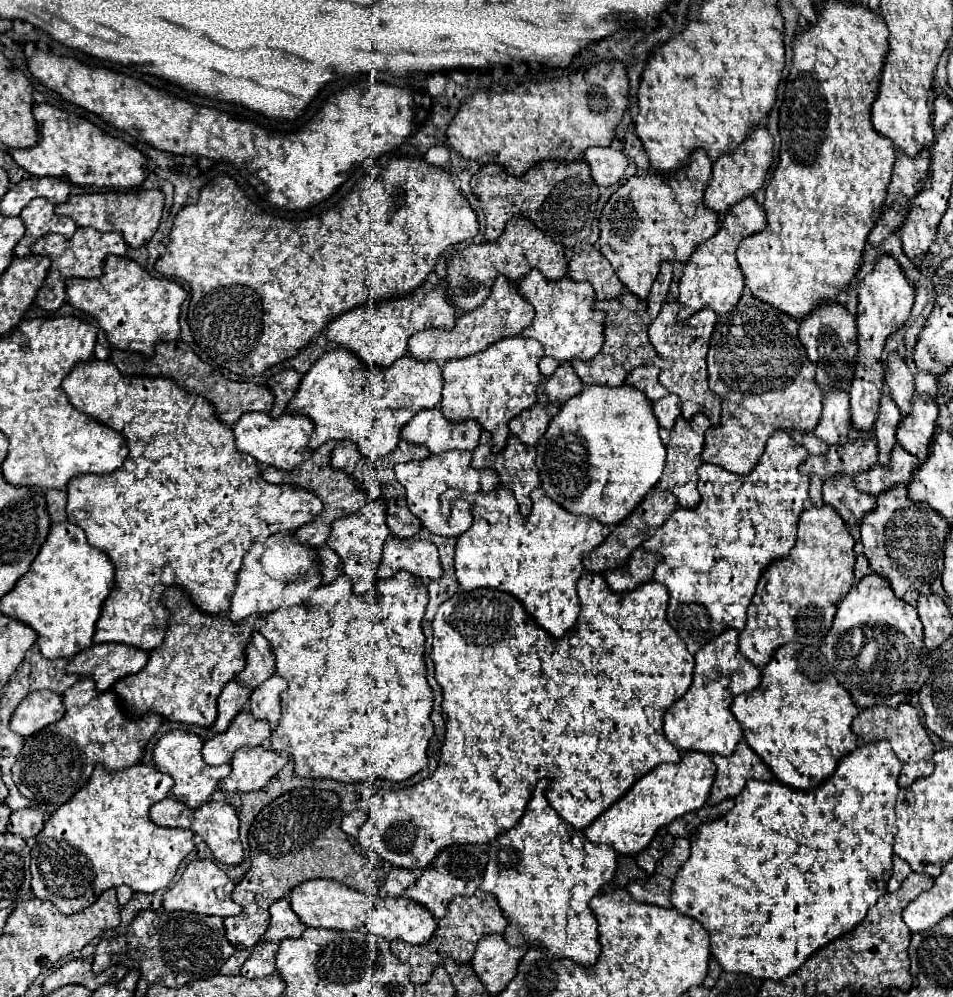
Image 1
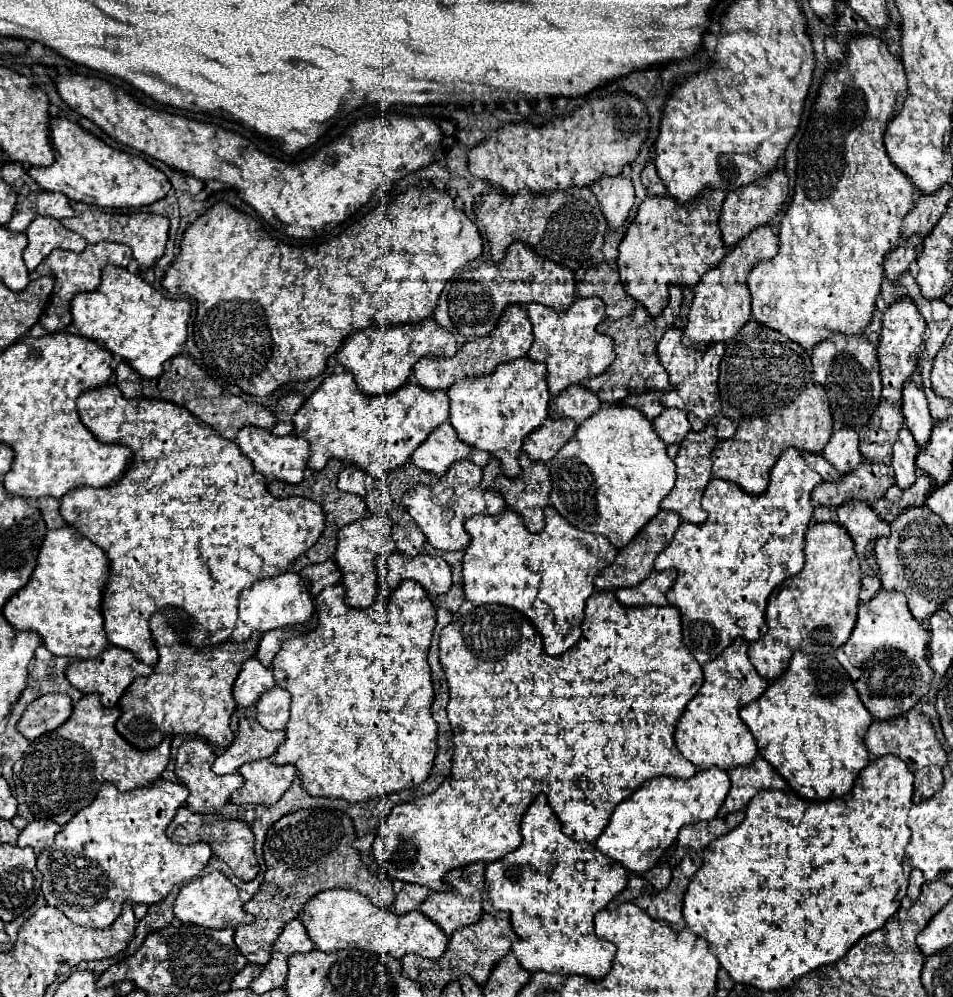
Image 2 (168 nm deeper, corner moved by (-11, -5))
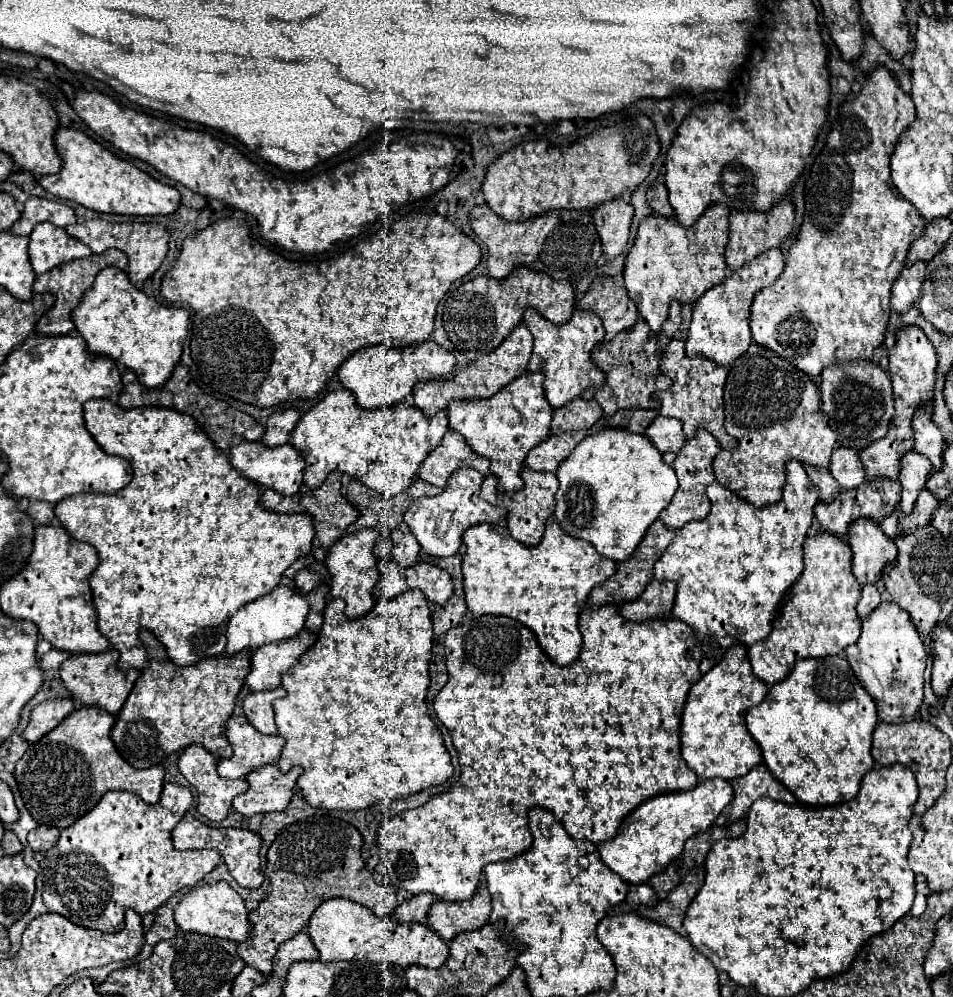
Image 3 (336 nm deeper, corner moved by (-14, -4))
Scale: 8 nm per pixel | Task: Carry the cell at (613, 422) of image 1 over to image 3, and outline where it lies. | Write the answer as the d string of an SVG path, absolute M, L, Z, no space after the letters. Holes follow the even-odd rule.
M605 429L595 435L589 435L581 445L575 447L575 453L559 465L559 491L557 491L557 509L555 519L561 529L581 541L591 543L599 553L615 563L625 561L641 543L649 525L659 517L677 491L677 475L673 467L665 465L661 453L637 433L623 433L623 429Z

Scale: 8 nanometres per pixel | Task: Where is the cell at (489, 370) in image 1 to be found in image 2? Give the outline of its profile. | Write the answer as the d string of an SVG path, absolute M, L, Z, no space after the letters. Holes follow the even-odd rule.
M522 356L496 366L490 374L462 378L456 386L448 388L450 424L458 432L458 438L468 446L496 456L508 478L514 478L520 472L518 456L524 438L548 418L550 392L546 374L548 370L544 362L534 362L528 356Z

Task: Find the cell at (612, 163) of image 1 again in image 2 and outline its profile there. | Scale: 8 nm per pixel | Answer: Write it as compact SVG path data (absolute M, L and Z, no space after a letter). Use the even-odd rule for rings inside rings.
M602 176L592 184L592 192L602 206L608 224L618 228L634 204L632 180L624 176Z

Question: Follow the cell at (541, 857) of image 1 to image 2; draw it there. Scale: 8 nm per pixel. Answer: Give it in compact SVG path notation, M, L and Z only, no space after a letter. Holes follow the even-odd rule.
M538 794L526 810L520 832L522 844L516 852L486 866L484 912L510 912L512 928L522 940L514 942L512 950L526 970L604 978L612 966L616 946L596 936L594 916L626 888L626 868L594 850L592 844L568 838L546 794Z

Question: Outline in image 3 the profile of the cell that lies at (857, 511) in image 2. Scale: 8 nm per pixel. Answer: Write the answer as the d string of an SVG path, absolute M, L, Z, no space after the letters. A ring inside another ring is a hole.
M859 521L851 525L847 541L853 551L853 575L861 585L877 583L885 565L895 563L897 547L877 525Z

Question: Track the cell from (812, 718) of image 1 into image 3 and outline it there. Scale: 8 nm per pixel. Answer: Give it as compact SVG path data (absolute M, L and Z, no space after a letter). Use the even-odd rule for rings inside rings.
M821 657L797 661L785 681L771 687L767 697L747 713L747 729L759 743L763 759L777 781L781 781L801 805L831 807L851 801L867 771L873 769L871 737L877 725L873 697L853 675L845 657Z

